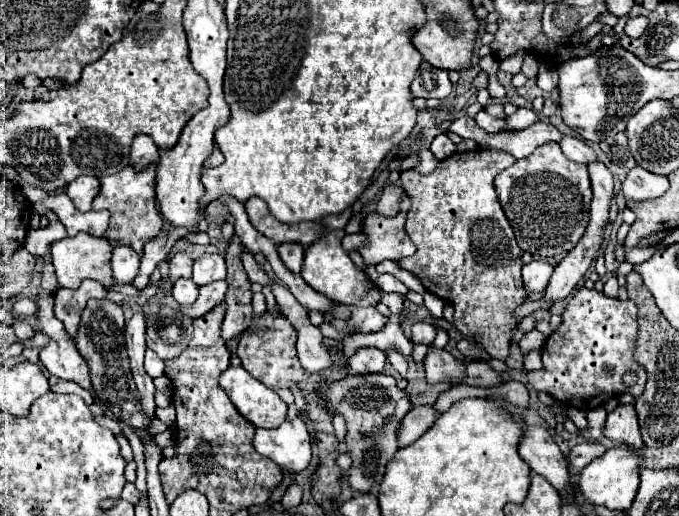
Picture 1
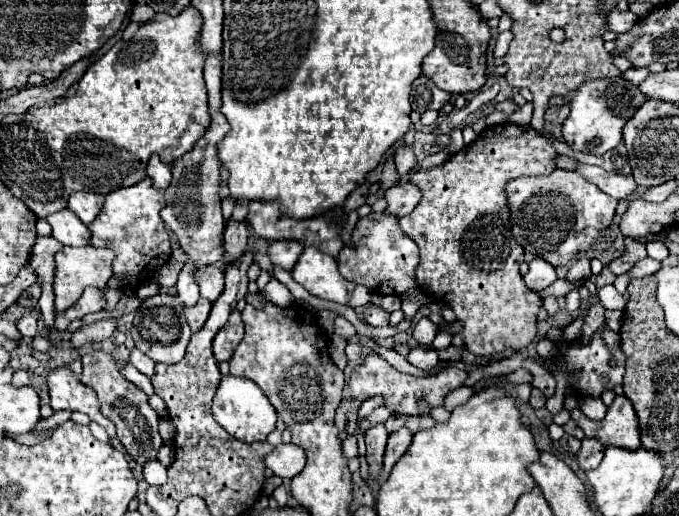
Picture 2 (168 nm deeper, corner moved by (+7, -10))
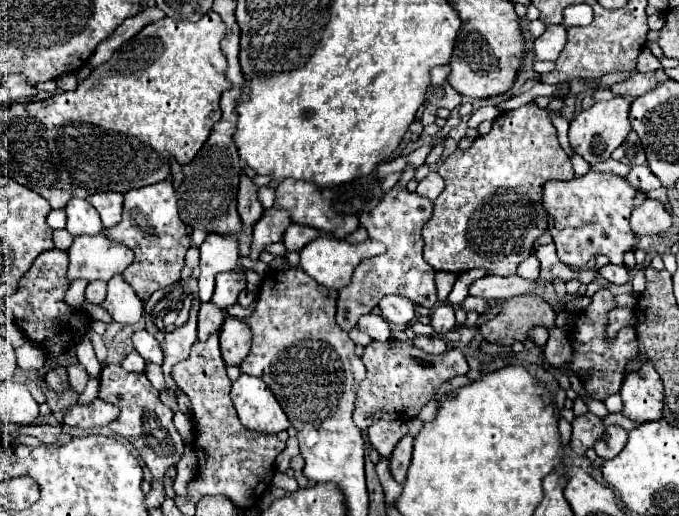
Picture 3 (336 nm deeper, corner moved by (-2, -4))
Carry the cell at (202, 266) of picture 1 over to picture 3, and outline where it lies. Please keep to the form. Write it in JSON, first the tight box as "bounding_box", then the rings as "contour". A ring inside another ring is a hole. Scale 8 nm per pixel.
{"bounding_box":[212,271,246,309],"contour":[[[242,271],[220,273],[216,277],[216,289],[212,295],[212,303],[220,309],[226,309],[238,301],[240,291],[246,289],[246,275]]]}

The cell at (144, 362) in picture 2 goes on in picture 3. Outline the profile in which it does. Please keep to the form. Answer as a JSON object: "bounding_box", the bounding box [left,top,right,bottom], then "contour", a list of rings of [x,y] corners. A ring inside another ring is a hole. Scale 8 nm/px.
{"bounding_box":[132,331,164,365],"contour":[[[136,331],[132,335],[132,343],[134,343],[134,349],[150,363],[156,363],[156,365],[162,365],[164,363],[164,353],[162,353],[162,347],[158,345],[158,341],[148,333],[148,331]]]}

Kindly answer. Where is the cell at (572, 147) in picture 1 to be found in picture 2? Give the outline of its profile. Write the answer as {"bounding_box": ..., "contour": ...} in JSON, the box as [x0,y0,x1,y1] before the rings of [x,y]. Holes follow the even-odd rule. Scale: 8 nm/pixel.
{"bounding_box":[575,163,637,199],"contour":[[[575,163],[575,171],[589,179],[593,185],[597,185],[603,193],[615,197],[615,199],[625,199],[631,195],[631,191],[637,187],[637,183],[631,179],[631,175],[615,175],[607,173],[601,167],[595,165],[585,165],[585,163]]]}

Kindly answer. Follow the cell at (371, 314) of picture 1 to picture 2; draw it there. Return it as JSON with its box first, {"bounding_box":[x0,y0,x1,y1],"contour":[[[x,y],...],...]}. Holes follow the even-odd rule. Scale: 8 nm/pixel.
{"bounding_box":[365,305,389,327],"contour":[[[371,305],[365,311],[365,323],[373,325],[373,327],[387,327],[389,325],[389,313],[377,305]]]}

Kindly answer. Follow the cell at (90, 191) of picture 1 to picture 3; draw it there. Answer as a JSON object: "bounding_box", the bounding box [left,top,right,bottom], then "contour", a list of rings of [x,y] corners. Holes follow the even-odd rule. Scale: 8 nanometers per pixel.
{"bounding_box":[88,193,124,227],"contour":[[[94,193],[88,197],[88,201],[100,213],[104,227],[114,227],[120,223],[122,205],[124,205],[122,193]]]}

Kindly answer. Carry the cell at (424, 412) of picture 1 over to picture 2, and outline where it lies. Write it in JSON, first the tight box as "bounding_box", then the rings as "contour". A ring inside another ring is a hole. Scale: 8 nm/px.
{"bounding_box":[383,427,413,473],"contour":[[[401,427],[399,431],[395,431],[395,433],[389,435],[387,451],[385,451],[385,463],[383,463],[383,471],[385,471],[385,473],[391,473],[393,465],[395,465],[395,463],[399,461],[399,457],[409,449],[411,439],[413,439],[413,433],[411,433],[407,427]]]}

